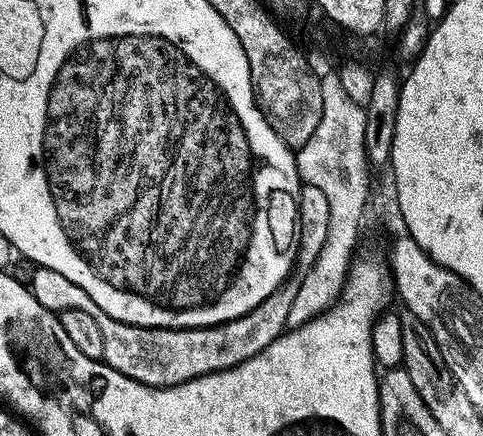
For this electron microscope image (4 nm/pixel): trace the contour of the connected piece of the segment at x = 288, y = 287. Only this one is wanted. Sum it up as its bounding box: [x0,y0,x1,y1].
[31,266,297,386]

